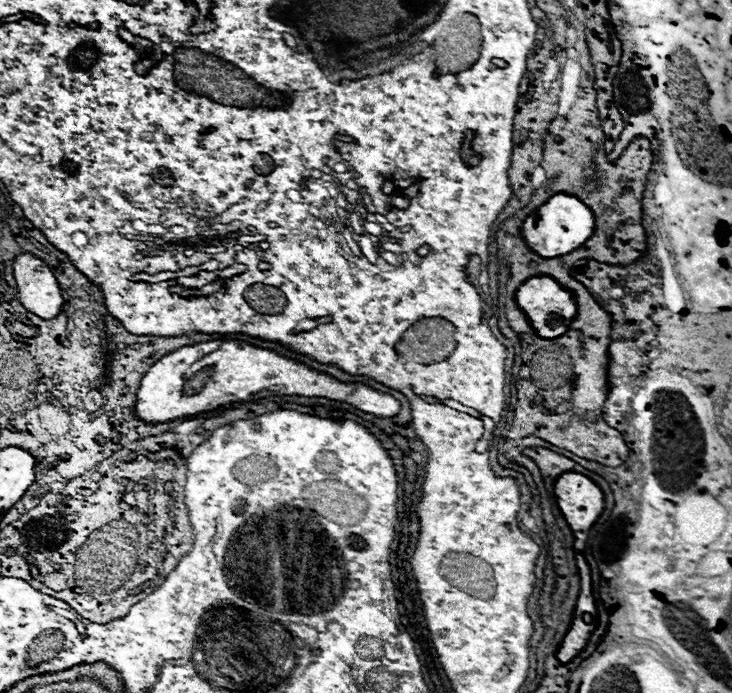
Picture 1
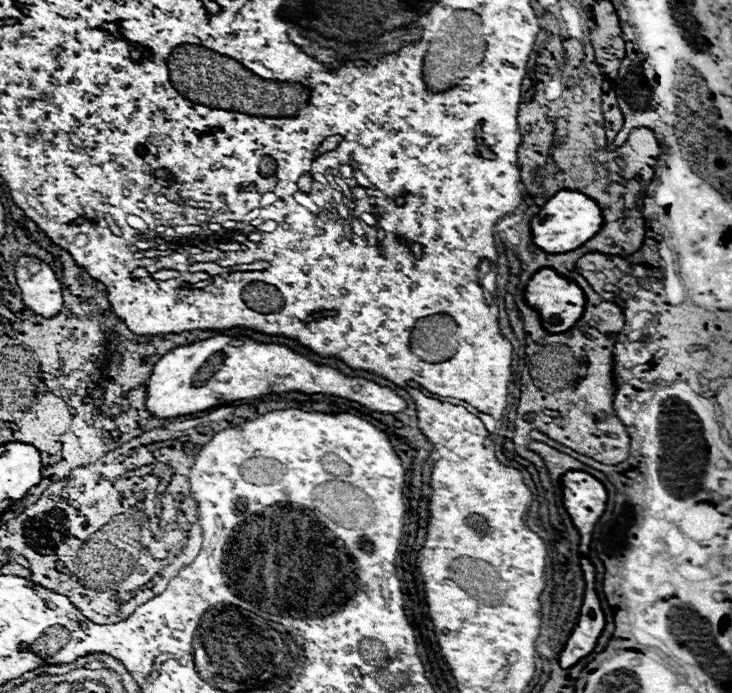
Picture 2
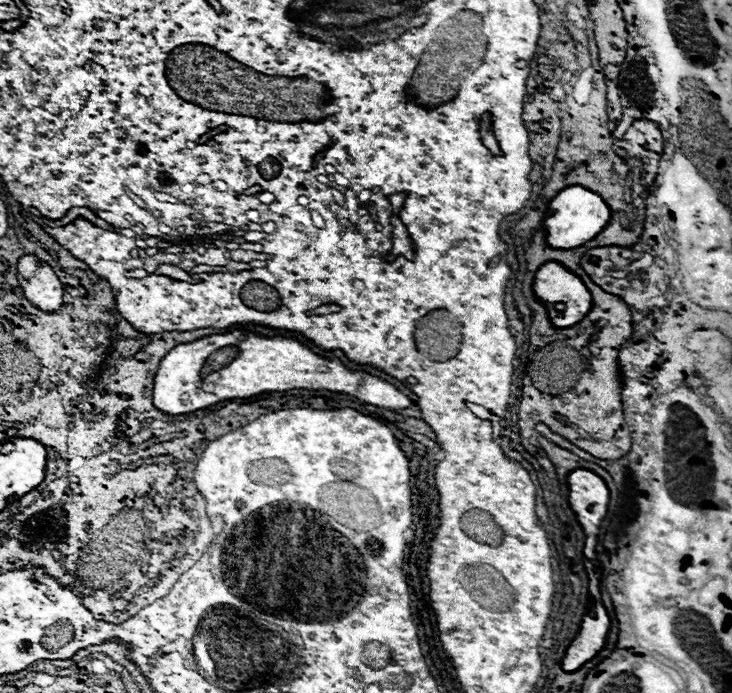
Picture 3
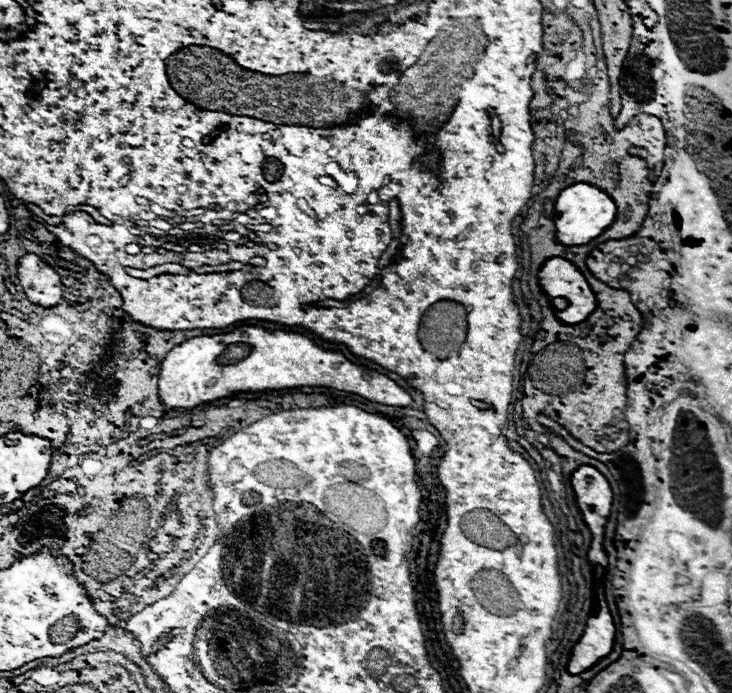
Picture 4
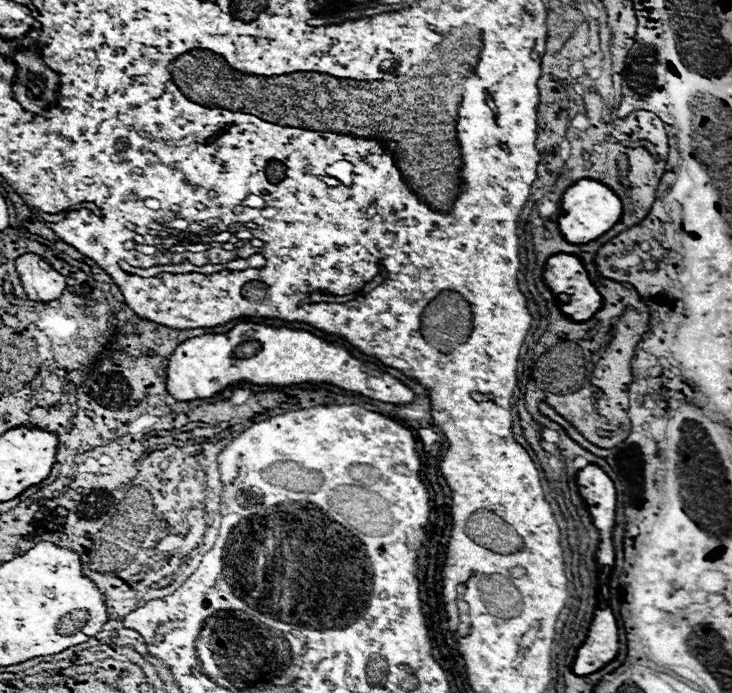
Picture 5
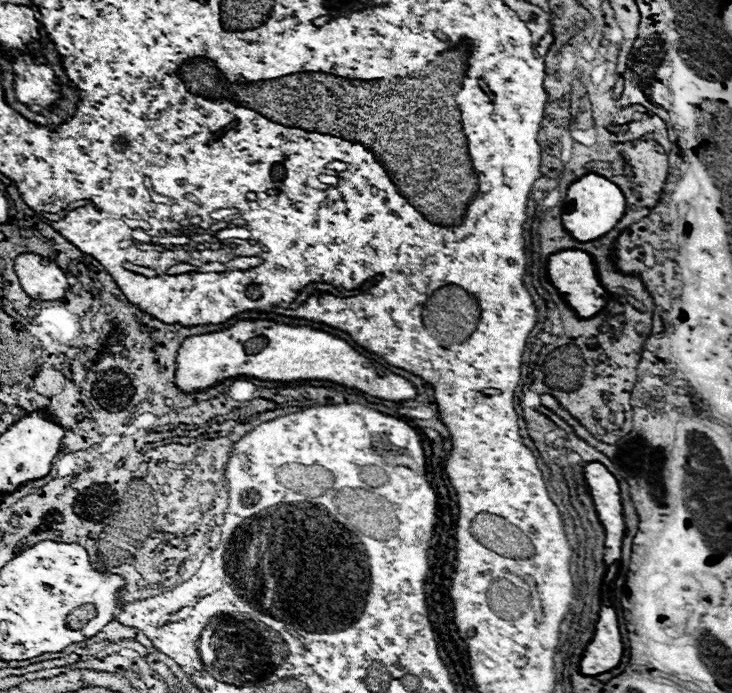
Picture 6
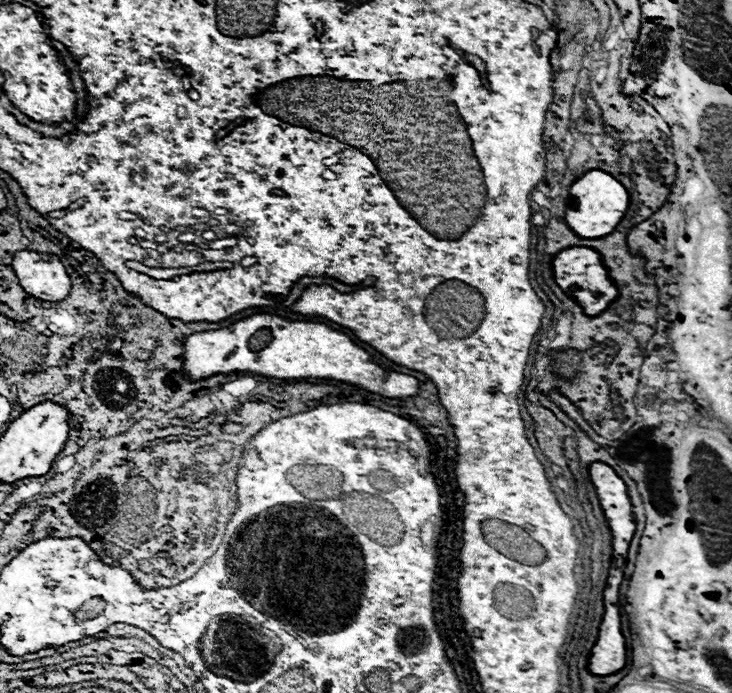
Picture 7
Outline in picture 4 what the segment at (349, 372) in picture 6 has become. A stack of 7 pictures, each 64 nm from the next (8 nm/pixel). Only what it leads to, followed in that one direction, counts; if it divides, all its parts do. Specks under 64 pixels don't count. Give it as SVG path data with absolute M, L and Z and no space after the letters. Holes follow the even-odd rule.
M240 326L228 334L214 334L214 336L198 336L192 338L188 342L182 342L178 346L174 346L168 356L162 360L160 364L160 374L158 374L158 390L160 390L160 402L164 406L168 406L170 410L190 410L196 408L200 404L210 404L214 400L220 398L228 398L240 392L260 392L260 390L282 390L282 388L296 388L296 386L326 386L326 388L334 388L334 390L344 390L344 392L352 392L358 394L370 402L376 404L384 404L384 406L410 406L412 398L406 390L402 390L394 380L382 376L376 372L376 376L366 376L368 370L364 370L362 366L352 364L344 354L340 352L330 352L330 350L322 350L320 346L316 346L310 338L302 336L302 334L294 334L294 332L268 332L264 328L258 326ZM230 344L248 344L250 346L250 354L234 364L218 364L216 358L226 350L226 346Z

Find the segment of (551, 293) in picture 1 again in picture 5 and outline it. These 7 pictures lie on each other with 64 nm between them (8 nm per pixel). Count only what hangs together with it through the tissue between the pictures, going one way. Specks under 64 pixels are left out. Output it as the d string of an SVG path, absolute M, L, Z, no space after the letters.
M556 254L544 264L544 284L554 296L566 294L570 300L562 306L562 314L574 322L584 322L602 306L602 296L596 292L590 276L578 256Z

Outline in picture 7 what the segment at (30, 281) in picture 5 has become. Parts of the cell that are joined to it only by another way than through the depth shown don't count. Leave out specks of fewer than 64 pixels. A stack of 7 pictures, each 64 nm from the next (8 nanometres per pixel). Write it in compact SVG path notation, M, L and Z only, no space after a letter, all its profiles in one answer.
M32 250L16 252L12 268L20 280L20 286L38 300L58 302L70 294L70 278L54 254L48 256Z

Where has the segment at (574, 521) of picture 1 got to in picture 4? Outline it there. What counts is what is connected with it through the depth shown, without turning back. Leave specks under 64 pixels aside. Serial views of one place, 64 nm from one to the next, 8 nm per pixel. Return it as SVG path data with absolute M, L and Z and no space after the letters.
M580 466L570 476L574 500L582 512L584 524L592 532L588 560L594 564L606 564L606 552L602 550L604 524L612 510L612 490L608 480L592 466Z

